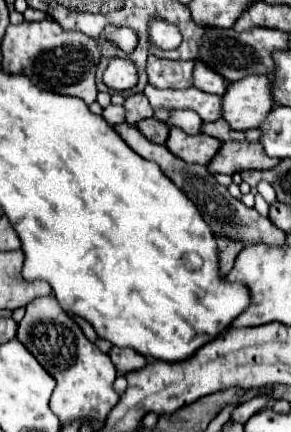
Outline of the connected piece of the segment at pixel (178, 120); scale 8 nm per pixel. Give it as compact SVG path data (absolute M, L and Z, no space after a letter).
M174 110L172 112L172 120L170 120L172 126L178 126L182 128L186 134L200 134L200 116L196 116L196 112L192 110Z

